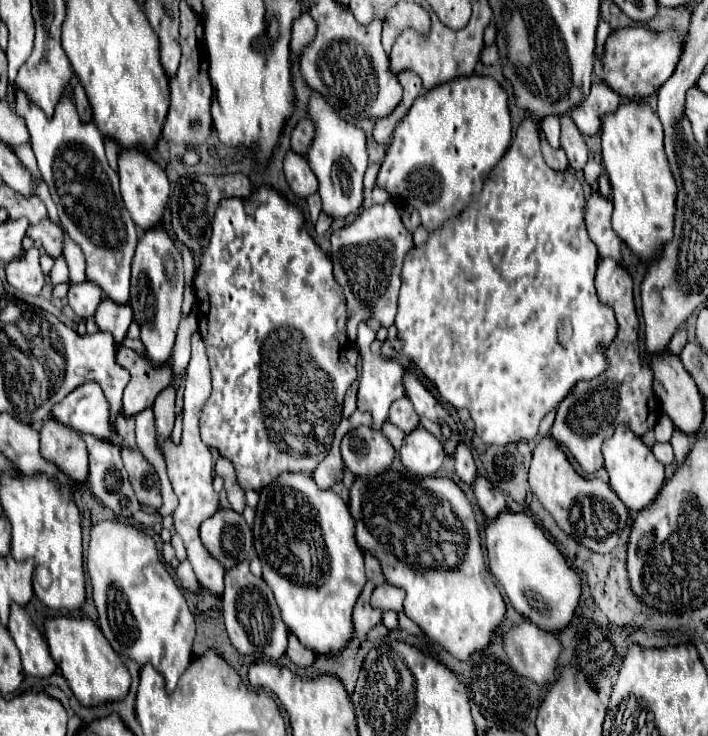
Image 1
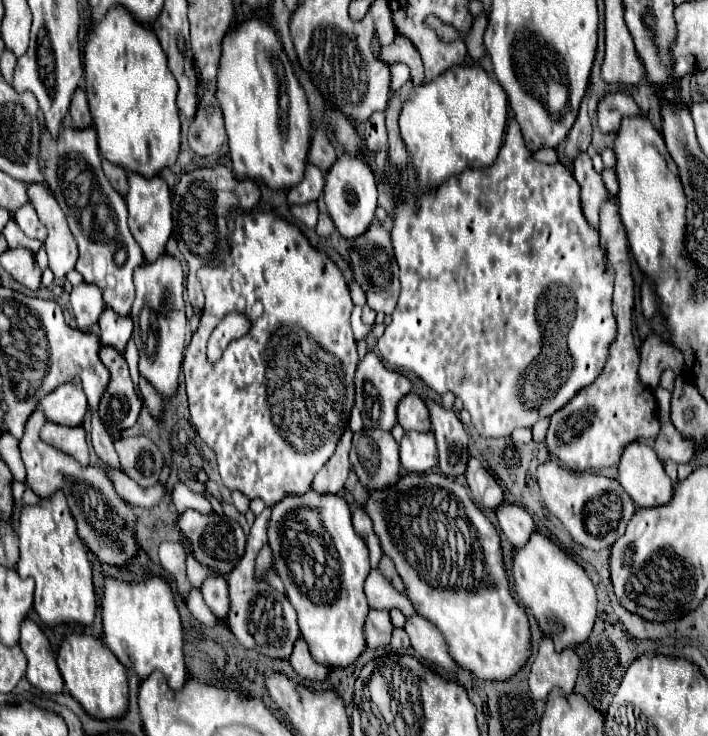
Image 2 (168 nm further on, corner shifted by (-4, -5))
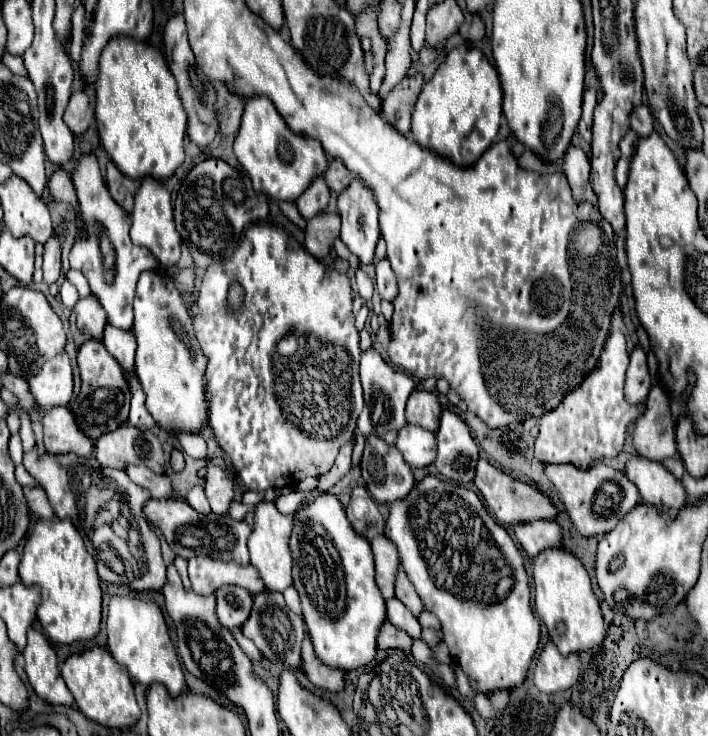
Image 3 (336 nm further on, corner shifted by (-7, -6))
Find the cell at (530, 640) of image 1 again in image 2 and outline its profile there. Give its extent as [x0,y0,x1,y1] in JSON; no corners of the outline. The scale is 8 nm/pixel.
[529,638,579,700]

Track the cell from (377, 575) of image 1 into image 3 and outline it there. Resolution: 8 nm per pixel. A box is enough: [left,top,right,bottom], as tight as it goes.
[396,567,424,615]

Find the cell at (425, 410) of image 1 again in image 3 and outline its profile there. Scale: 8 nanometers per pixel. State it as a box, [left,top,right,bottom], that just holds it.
[434,407,478,485]

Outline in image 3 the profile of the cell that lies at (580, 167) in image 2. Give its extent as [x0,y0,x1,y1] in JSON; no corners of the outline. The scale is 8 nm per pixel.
[566,147,596,205]

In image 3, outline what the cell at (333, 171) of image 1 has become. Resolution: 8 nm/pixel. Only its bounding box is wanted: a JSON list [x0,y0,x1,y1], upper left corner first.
[338,179,380,263]

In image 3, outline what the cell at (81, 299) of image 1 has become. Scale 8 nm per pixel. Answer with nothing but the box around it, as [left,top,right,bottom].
[74,295,106,339]

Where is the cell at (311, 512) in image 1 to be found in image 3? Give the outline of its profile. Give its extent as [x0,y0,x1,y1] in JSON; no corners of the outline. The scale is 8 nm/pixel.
[290,495,386,671]

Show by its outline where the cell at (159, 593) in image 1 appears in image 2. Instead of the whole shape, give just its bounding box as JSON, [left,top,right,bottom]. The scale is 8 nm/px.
[103,576,187,690]

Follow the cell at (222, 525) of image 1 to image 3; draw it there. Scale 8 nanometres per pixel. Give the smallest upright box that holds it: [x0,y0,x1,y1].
[144,499,250,565]

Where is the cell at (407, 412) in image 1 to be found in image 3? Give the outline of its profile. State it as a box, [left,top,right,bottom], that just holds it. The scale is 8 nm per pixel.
[406,389,440,433]

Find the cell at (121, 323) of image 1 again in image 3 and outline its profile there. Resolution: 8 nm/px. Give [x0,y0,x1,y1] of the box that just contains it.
[102,323,136,373]

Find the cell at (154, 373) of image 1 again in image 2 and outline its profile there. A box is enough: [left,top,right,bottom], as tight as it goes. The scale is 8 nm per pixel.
[99,346,143,434]

